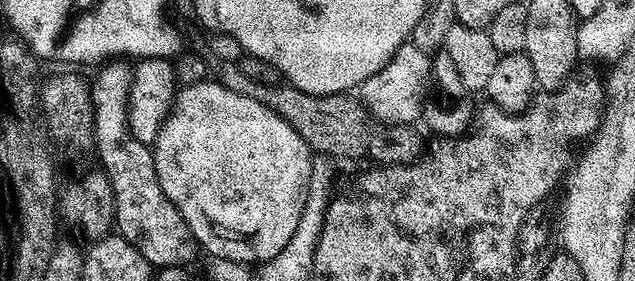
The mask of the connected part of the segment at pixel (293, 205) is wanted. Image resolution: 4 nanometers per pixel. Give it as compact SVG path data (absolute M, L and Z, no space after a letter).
M209 79L202 83L185 85L177 92L176 101L172 105L172 114L164 120L164 126L159 135L156 136L152 150L154 163L157 165L158 181L161 183L162 191L173 203L174 207L181 212L183 219L189 225L193 239L201 250L212 253L213 258L224 258L243 263L265 263L274 259L276 255L290 241L294 235L294 229L298 226L298 219L302 216L302 209L306 204L307 188L310 187L310 173L314 153L309 149L307 143L299 135L298 131L282 117L282 115L263 106L258 99L246 98L238 95L235 91L227 90L216 80Z

